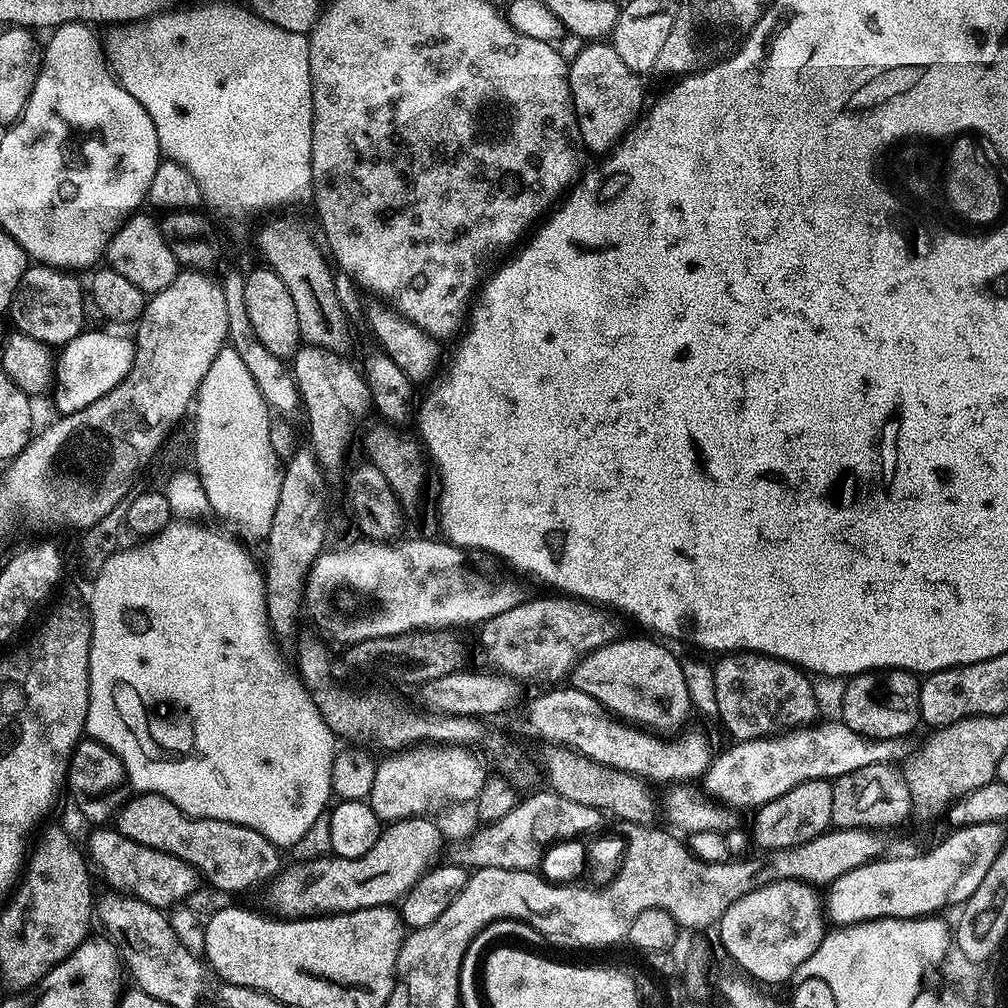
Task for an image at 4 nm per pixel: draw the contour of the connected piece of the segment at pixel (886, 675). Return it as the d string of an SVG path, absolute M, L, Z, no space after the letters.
M885 668L862 672L845 683L839 719L850 730L871 740L899 740L908 738L920 719L920 680L901 668Z

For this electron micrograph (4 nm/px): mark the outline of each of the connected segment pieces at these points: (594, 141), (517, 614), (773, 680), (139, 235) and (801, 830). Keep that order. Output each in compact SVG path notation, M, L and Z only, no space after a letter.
M608 42L585 43L582 54L568 64L568 85L576 111L580 143L589 153L611 153L629 135L630 129L637 123L640 107L641 112L645 107L644 84L640 80L643 79L629 70Z
M567 594L548 595L552 596L540 596L537 600L526 598L518 606L479 625L480 640L503 675L522 682L524 679L560 682L581 657L625 635L620 621L623 619L615 611Z
M743 650L719 657L713 665L715 713L735 741L756 740L783 728L811 723L818 714L811 677L797 665Z
M144 215L130 216L112 236L108 244L112 255L110 268L118 274L118 278L126 278L126 282L130 282L130 286L134 286L134 290L138 290L145 298L155 298L168 294L186 278L186 273L177 252L170 250L157 217Z
M807 780L794 790L786 790L778 798L760 805L755 809L756 821L750 827L750 836L763 850L775 850L789 848L810 842L814 837L829 831L833 827L832 811L834 810L833 781L830 780Z

